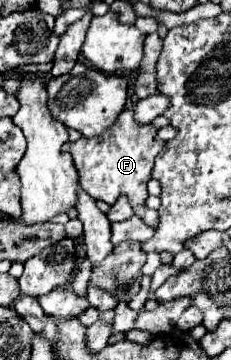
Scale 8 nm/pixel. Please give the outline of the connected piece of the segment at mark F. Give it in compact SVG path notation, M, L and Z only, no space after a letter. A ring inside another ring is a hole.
M124 110L114 126L100 134L94 140L78 140L78 142L66 142L62 150L66 150L80 176L82 188L94 198L102 200L106 204L114 204L122 194L130 198L130 206L144 204L148 198L146 184L150 180L154 158L158 152L162 152L164 142L154 140L156 130L152 126L140 126L134 122L134 114L130 110Z

